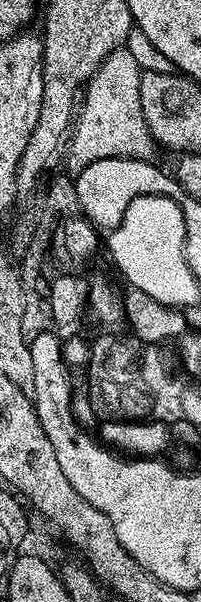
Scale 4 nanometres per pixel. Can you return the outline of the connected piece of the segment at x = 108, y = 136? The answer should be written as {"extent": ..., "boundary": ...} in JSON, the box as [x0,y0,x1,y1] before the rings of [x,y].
{"extent":[67,46,155,173],"boundary":[[[124,46],[116,48],[95,70],[83,92],[83,99],[79,104],[79,111],[75,116],[75,123],[71,129],[71,139],[67,144],[67,164],[69,160],[70,173],[82,172],[91,162],[99,162],[103,158],[131,158],[132,160],[152,161],[155,141],[149,132],[147,122],[143,118],[143,102],[139,102],[139,82],[142,70],[139,62],[131,55],[131,50]]]}

